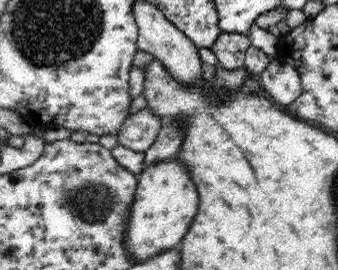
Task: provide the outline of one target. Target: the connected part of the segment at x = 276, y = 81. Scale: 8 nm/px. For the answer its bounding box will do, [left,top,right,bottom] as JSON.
[261,60,302,105]

